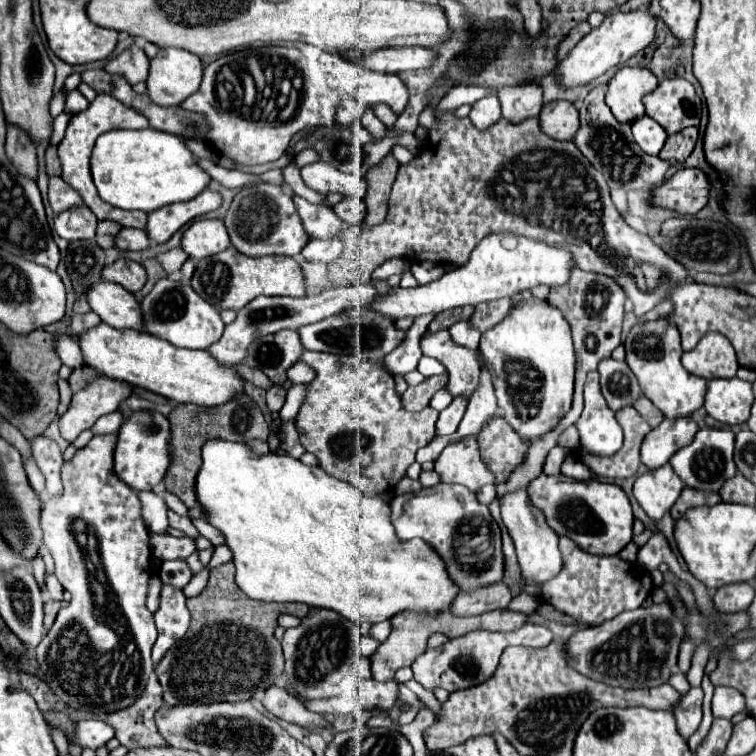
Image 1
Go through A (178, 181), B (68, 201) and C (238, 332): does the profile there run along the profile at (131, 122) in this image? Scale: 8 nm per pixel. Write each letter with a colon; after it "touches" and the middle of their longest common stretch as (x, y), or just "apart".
A: touches (92, 177)
B: touches (73, 188)
C: apart

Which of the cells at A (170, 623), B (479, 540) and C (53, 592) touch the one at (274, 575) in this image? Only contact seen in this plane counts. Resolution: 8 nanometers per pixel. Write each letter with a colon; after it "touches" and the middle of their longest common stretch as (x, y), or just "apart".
A: apart
B: touches (426, 542)
C: apart

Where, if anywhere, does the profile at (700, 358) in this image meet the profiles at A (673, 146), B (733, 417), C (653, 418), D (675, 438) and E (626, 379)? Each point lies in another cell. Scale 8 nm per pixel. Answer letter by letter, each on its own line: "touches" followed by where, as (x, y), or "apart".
A: apart
B: touches (721, 377)
C: apart
D: apart
E: apart

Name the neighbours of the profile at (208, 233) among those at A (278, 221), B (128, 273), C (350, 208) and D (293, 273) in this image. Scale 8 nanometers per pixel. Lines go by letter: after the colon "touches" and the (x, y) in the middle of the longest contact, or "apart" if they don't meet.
A: touches (227, 232)
B: apart
C: apart
D: touches (213, 254)

